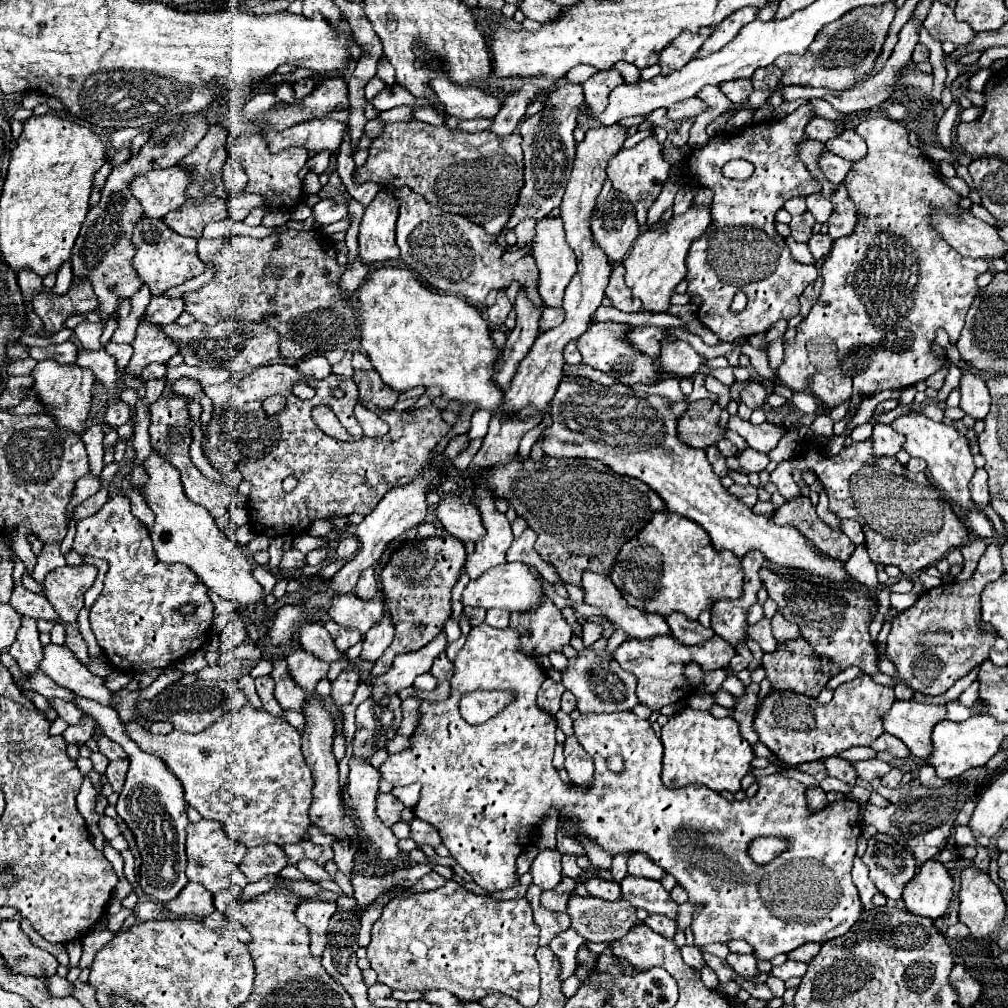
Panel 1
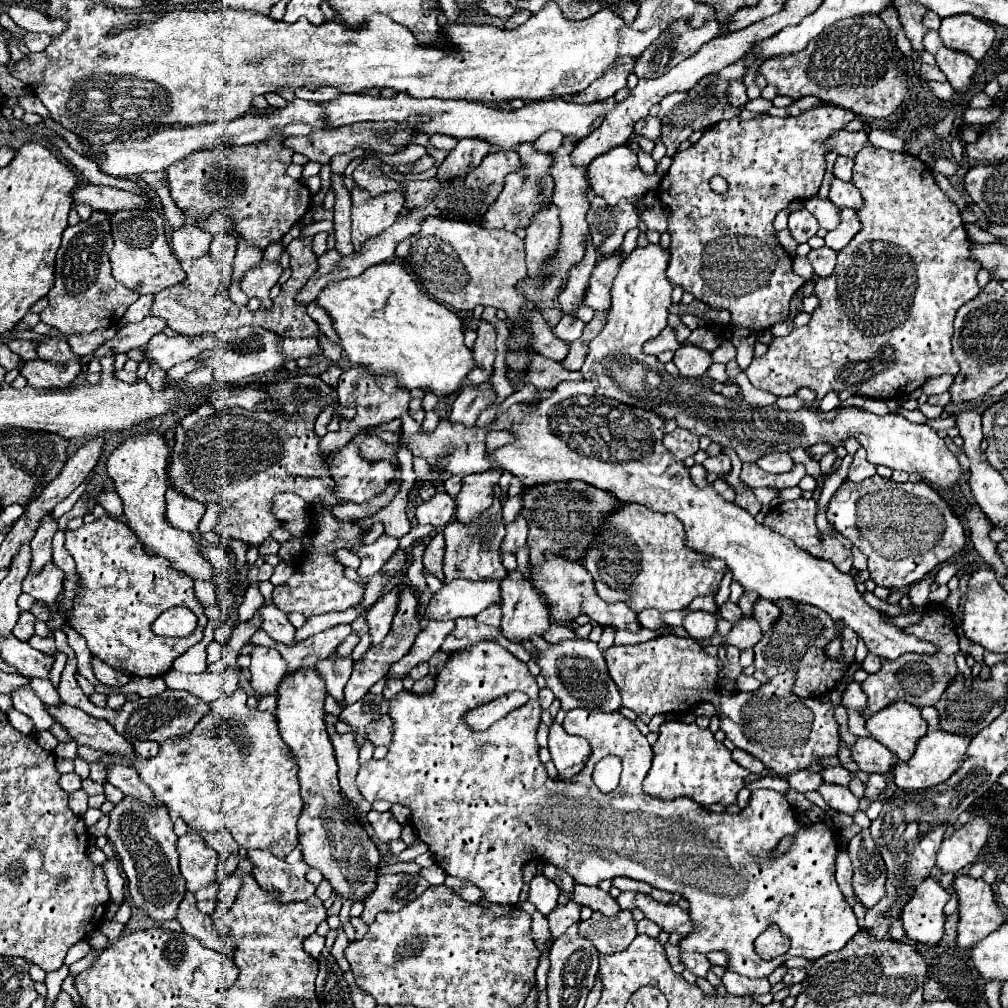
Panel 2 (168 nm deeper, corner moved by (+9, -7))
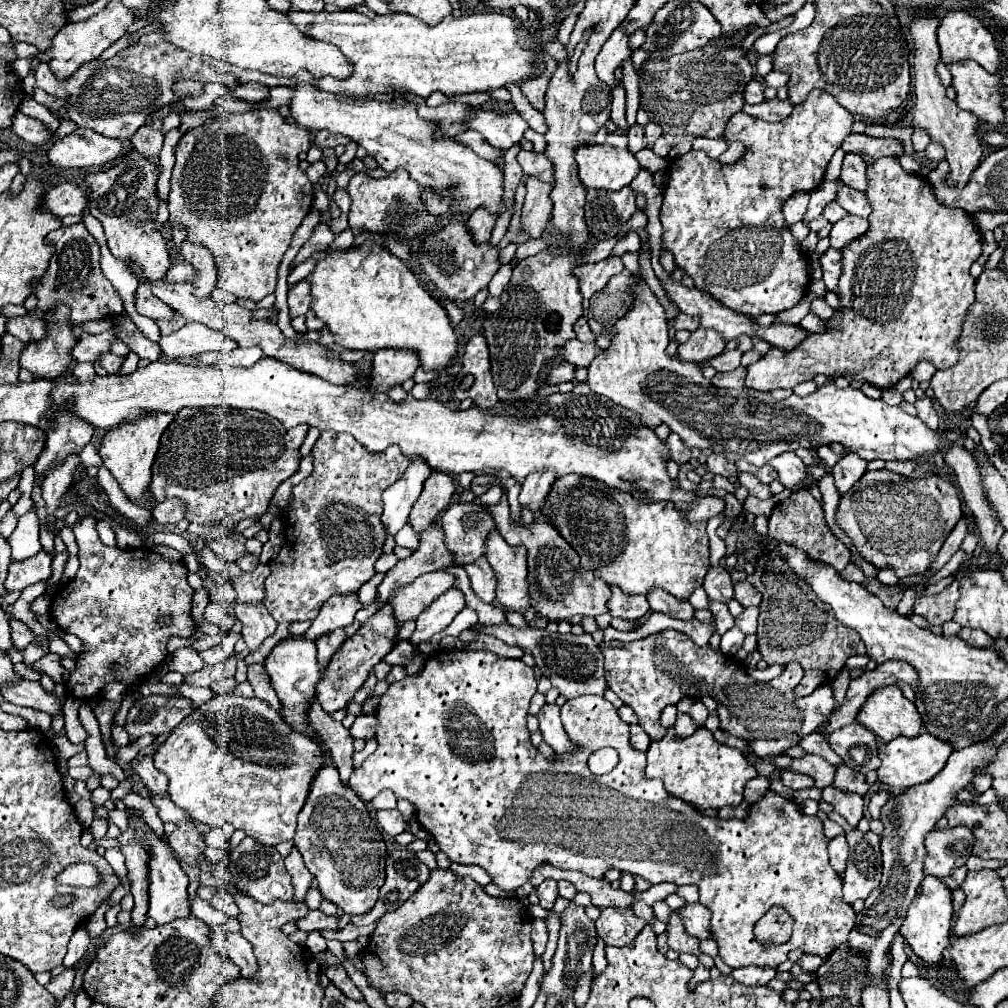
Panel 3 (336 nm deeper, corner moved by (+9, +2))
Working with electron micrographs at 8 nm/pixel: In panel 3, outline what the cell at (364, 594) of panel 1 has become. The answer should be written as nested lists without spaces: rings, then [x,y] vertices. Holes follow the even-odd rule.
[[[413,457],[403,477],[397,483],[393,483],[387,491],[383,491],[383,503],[385,503],[383,523],[389,535],[395,535],[407,523],[409,511],[413,503],[419,499],[423,483],[429,477],[429,473],[431,467],[423,459]]]

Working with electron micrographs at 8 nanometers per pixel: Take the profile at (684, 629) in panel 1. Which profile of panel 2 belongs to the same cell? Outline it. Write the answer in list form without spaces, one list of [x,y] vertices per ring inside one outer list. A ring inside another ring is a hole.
[[[649,610],[649,612],[639,612],[637,614],[637,620],[641,620],[641,626],[643,628],[649,628],[649,630],[663,630],[667,624],[659,618],[659,612],[657,610]]]

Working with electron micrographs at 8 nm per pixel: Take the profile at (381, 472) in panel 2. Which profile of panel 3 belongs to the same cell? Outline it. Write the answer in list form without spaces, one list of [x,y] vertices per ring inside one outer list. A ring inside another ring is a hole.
[[[321,431],[319,439],[313,445],[313,473],[291,489],[289,511],[283,511],[285,519],[285,543],[277,557],[269,561],[271,575],[265,579],[265,607],[277,623],[295,623],[295,621],[313,621],[321,605],[333,593],[359,591],[367,579],[375,575],[375,561],[381,557],[387,531],[381,523],[381,495],[383,491],[401,479],[405,467],[409,465],[407,457],[389,447],[377,455],[365,451],[351,435],[337,435],[335,431]],[[333,437],[345,437],[335,443]]]

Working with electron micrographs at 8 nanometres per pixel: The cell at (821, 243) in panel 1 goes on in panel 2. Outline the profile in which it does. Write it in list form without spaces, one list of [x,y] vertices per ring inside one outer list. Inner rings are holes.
[[[823,246],[823,248],[817,248],[817,250],[811,250],[807,254],[813,270],[817,276],[829,276],[835,268],[835,258],[837,258],[837,252],[833,252],[831,248]]]

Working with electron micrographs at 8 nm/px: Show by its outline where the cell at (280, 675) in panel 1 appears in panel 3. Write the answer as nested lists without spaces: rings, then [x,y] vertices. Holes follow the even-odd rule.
[[[235,603],[233,605],[233,615],[243,623],[243,641],[247,643],[249,651],[257,651],[257,647],[273,635],[277,629],[277,621],[265,611],[263,605],[247,605],[247,603]]]

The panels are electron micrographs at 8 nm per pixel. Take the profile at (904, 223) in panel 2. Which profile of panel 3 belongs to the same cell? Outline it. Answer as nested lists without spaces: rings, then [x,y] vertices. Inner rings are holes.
[[[881,157],[867,169],[869,189],[865,191],[873,215],[869,215],[869,235],[857,239],[853,247],[843,251],[843,275],[839,279],[841,311],[825,321],[829,331],[823,335],[809,333],[809,339],[797,347],[797,351],[773,351],[747,367],[745,387],[755,391],[793,389],[799,383],[811,381],[815,375],[841,373],[851,381],[867,381],[879,389],[893,387],[899,379],[911,373],[919,359],[929,359],[937,369],[957,363],[955,339],[961,333],[967,309],[975,301],[975,279],[969,275],[969,267],[981,255],[983,237],[979,227],[971,221],[971,215],[957,207],[941,207],[933,199],[933,187],[919,175],[905,173],[897,159]]]

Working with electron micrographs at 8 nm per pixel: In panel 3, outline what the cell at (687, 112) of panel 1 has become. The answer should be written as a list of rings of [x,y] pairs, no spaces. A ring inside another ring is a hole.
[[[641,125],[631,127],[631,129],[629,129],[629,133],[627,133],[627,139],[629,139],[627,149],[629,149],[633,155],[635,155],[637,151],[641,151],[641,149],[645,149],[645,147],[647,147],[647,141],[645,141],[643,127],[641,127]]]

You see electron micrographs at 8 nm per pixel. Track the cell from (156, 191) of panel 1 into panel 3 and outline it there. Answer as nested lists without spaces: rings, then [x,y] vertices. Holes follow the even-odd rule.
[[[61,183],[57,187],[51,187],[41,197],[41,207],[59,219],[67,215],[81,215],[85,203],[87,203],[87,191],[71,183]]]

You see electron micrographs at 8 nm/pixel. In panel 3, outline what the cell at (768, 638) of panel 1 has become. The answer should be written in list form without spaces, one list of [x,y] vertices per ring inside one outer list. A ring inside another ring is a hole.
[[[749,607],[745,609],[737,619],[735,619],[735,625],[745,633],[755,633],[757,631],[757,615],[759,615],[759,607]]]

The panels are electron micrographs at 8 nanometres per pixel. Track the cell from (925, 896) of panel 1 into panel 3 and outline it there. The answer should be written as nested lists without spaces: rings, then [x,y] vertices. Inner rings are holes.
[[[931,875],[921,881],[917,889],[917,897],[909,905],[905,923],[901,925],[901,935],[913,949],[913,953],[929,965],[937,965],[943,959],[943,951],[951,939],[951,919],[953,919],[953,905],[951,905],[951,891],[941,879],[933,879]]]

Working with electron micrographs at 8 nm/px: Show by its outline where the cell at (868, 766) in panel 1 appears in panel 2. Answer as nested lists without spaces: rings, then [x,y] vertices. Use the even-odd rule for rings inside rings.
[[[835,766],[835,768],[825,768],[821,772],[823,780],[825,782],[831,782],[831,784],[841,784],[841,786],[849,786],[851,782],[851,772],[843,766]]]

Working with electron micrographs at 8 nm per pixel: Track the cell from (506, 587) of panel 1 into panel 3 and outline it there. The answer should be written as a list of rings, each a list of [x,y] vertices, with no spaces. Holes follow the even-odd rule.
[[[433,571],[417,577],[405,587],[399,587],[387,603],[393,607],[393,617],[397,623],[403,625],[407,621],[415,621],[423,609],[447,589],[453,589],[453,575],[445,571]]]

